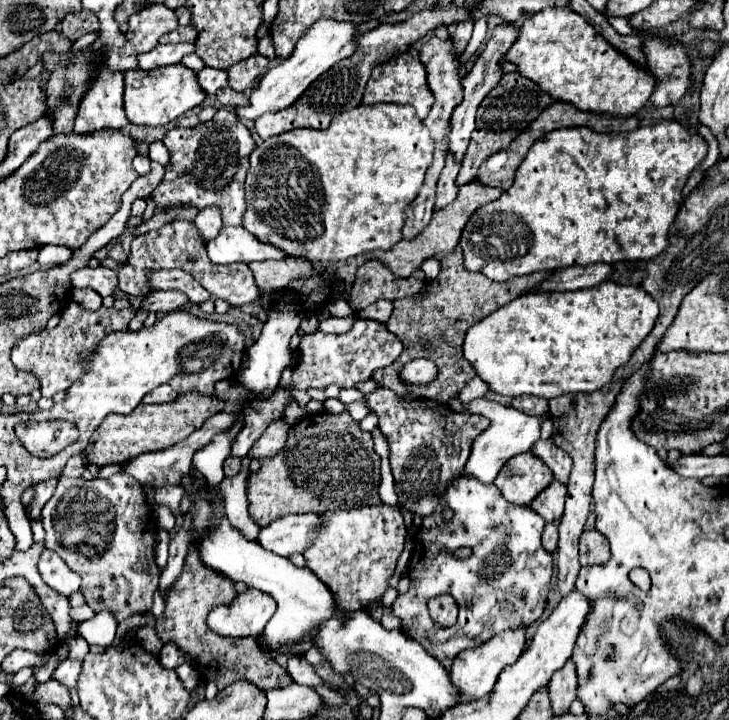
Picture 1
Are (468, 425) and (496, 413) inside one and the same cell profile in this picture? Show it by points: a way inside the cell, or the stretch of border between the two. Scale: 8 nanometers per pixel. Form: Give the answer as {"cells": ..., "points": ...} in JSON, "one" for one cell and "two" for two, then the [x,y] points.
{"cells":"two","points":[[447,403],[451,411],[469,413],[469,415],[477,414],[489,420],[488,428],[472,444],[463,475]]}

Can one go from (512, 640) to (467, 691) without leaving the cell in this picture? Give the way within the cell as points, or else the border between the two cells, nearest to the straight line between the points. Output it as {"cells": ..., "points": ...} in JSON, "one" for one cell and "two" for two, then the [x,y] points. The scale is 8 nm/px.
{"cells":"one","points":[[470,681]]}

